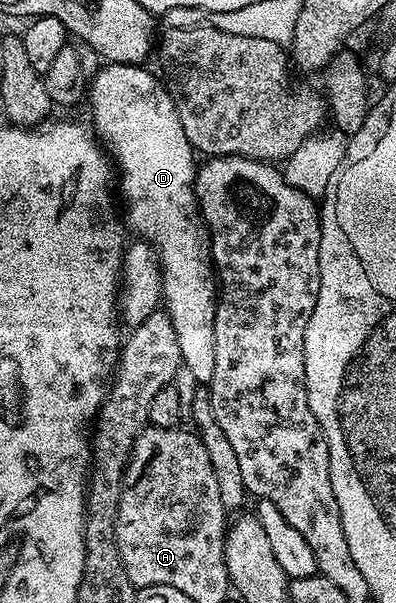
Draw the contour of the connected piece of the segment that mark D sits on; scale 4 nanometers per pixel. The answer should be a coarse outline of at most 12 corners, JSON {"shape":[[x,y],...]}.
{"shape":[[110,63],[89,122],[198,384],[216,272],[196,151],[157,74]]}

